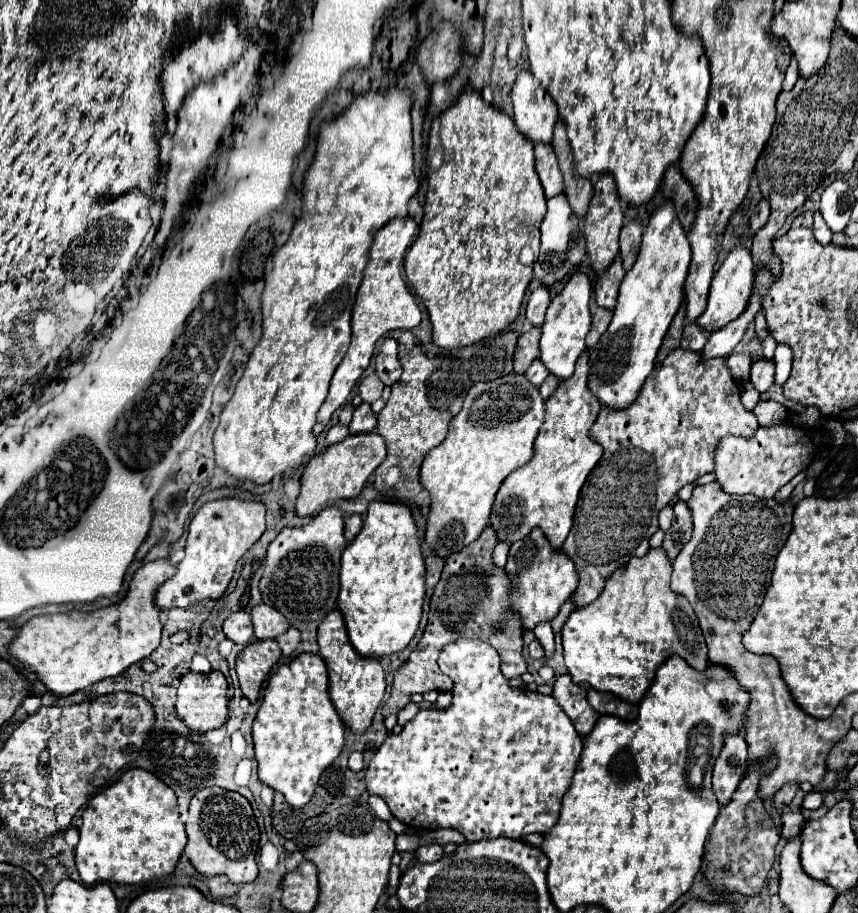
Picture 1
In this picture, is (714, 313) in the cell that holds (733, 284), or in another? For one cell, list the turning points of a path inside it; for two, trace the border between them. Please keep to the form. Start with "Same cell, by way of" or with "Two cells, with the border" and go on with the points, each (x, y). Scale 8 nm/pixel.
Same cell, by way of (720, 313)

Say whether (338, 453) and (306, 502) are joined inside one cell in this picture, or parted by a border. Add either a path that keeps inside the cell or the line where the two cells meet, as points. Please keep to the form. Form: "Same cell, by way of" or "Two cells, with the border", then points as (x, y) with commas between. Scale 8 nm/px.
Same cell, by way of (322, 477)

